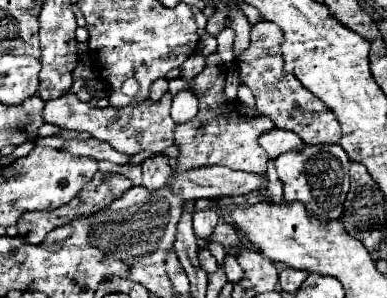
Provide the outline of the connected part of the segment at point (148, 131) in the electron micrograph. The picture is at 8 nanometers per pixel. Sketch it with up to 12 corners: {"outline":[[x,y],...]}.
{"outline":[[73,93],[45,101],[43,119],[87,131],[121,153],[173,145],[173,95],[105,109]]}

